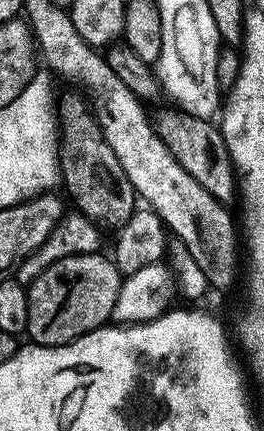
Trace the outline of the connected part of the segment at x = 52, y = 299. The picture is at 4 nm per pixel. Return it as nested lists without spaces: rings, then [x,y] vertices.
[[[103,253],[79,254],[78,256],[66,256],[50,268],[46,268],[34,281],[27,283],[28,291],[28,328],[27,337],[38,346],[65,346],[75,338],[89,334],[92,330],[98,330],[111,319],[114,312],[114,304],[118,300],[118,292],[122,275],[111,257],[103,258]]]

